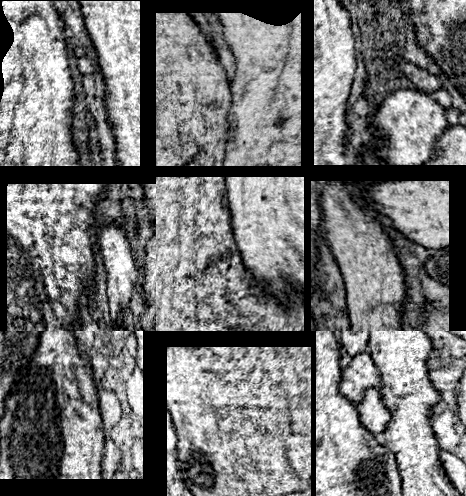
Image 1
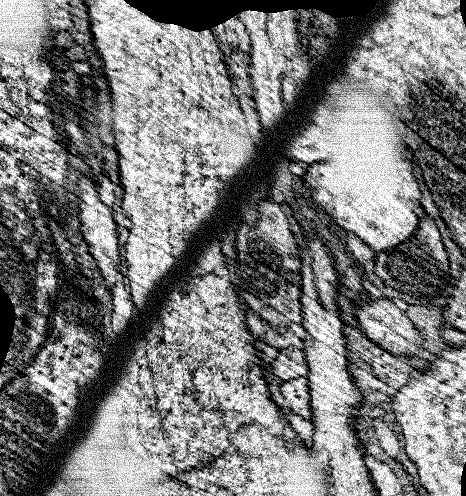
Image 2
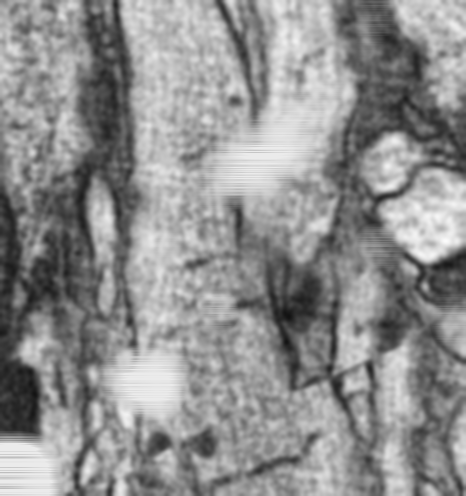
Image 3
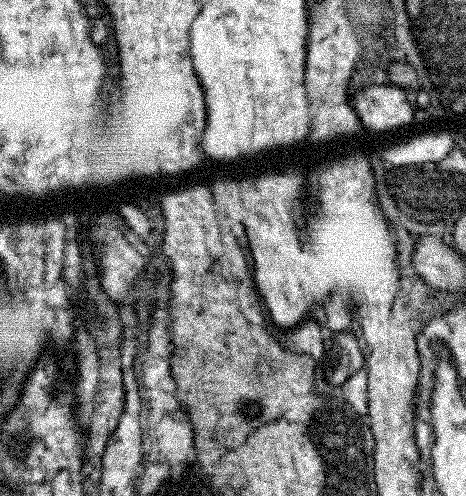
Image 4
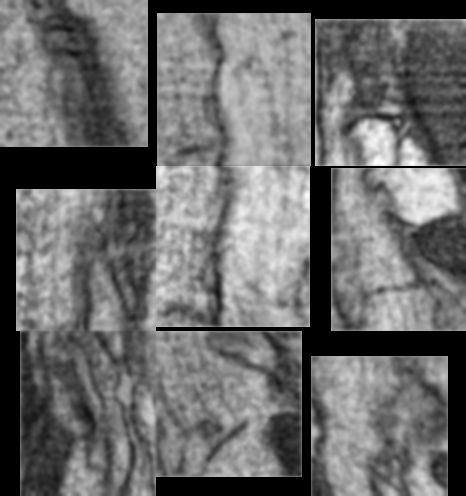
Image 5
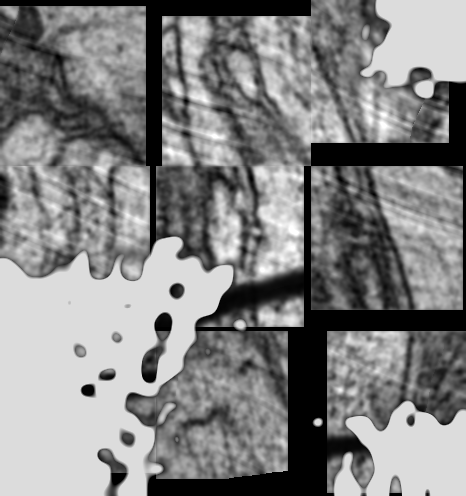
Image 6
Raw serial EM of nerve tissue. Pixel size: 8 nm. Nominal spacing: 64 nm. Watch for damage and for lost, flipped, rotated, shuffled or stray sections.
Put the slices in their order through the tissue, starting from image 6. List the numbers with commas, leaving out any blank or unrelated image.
6, 2, 3, 1, 5, 4

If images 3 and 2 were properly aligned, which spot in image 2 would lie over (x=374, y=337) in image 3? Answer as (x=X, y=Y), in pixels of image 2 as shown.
(x=342, y=315)

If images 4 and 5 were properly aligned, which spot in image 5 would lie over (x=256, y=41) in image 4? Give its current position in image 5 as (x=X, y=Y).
(x=276, y=81)

